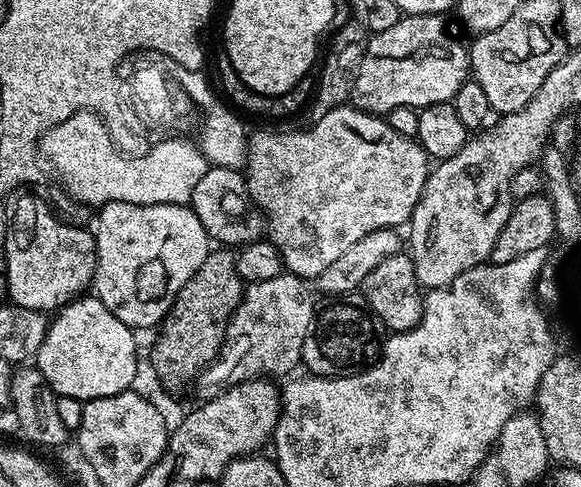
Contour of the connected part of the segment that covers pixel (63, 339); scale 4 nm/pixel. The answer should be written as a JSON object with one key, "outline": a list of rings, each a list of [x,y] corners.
{"outline":[[[81,296],[75,302],[69,302],[67,306],[61,306],[55,317],[49,321],[45,339],[42,340],[41,347],[38,348],[37,354],[34,357],[34,365],[37,370],[42,372],[42,376],[46,376],[50,388],[59,397],[76,398],[79,402],[85,403],[91,400],[91,398],[118,396],[124,390],[133,389],[134,383],[132,381],[136,378],[136,338],[132,334],[135,334],[133,327],[122,324],[122,320],[118,320],[118,316],[114,316],[114,312],[110,312],[110,308],[106,308],[106,304],[102,304],[95,296]]]}

